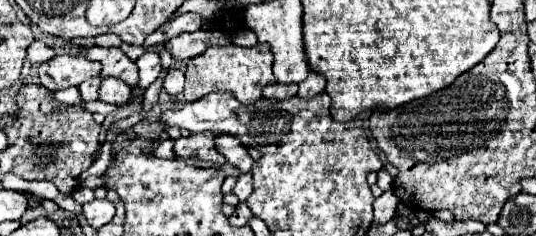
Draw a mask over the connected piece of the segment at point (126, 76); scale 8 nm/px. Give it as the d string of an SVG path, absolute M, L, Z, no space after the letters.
M90 47L86 53L86 59L100 61L102 71L100 77L118 77L130 87L136 87L138 83L138 69L136 63L132 63L122 49L106 49L106 47Z

